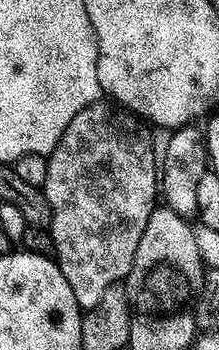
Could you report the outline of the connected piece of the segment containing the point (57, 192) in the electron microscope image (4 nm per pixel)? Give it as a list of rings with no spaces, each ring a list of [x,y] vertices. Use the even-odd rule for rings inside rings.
[[[97,100],[74,116],[74,119],[67,125],[62,140],[48,156],[47,176],[42,189],[51,206],[52,218],[48,229],[51,232],[51,238],[54,240],[54,260],[59,264],[60,271],[70,284],[71,291],[74,292],[75,300],[78,302],[81,311],[92,310],[93,306],[98,304],[102,296],[105,295],[108,287],[127,279],[130,268],[133,266],[134,254],[138,250],[138,243],[142,238],[142,232],[145,231],[146,222],[155,210],[160,188],[160,176],[158,173],[158,154],[157,151],[156,154],[154,152],[151,132],[153,133],[149,125],[132,111],[104,100]]]

